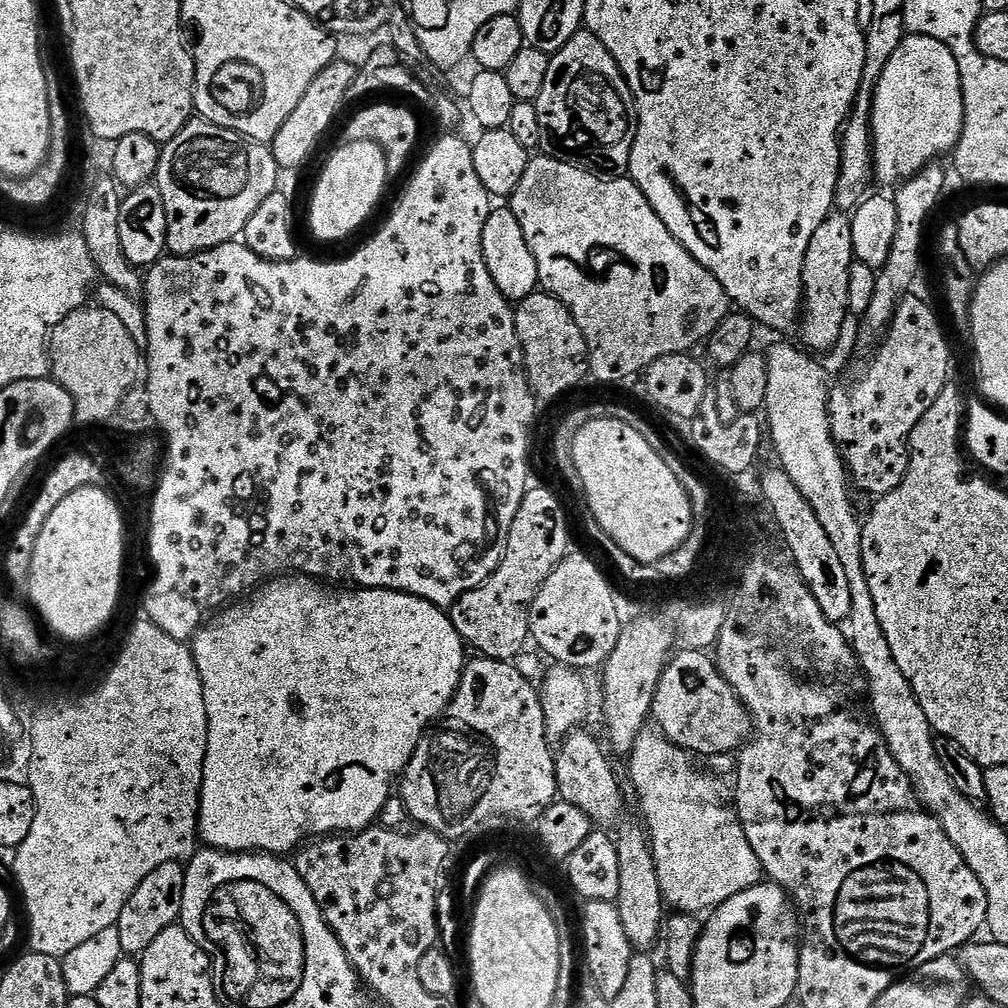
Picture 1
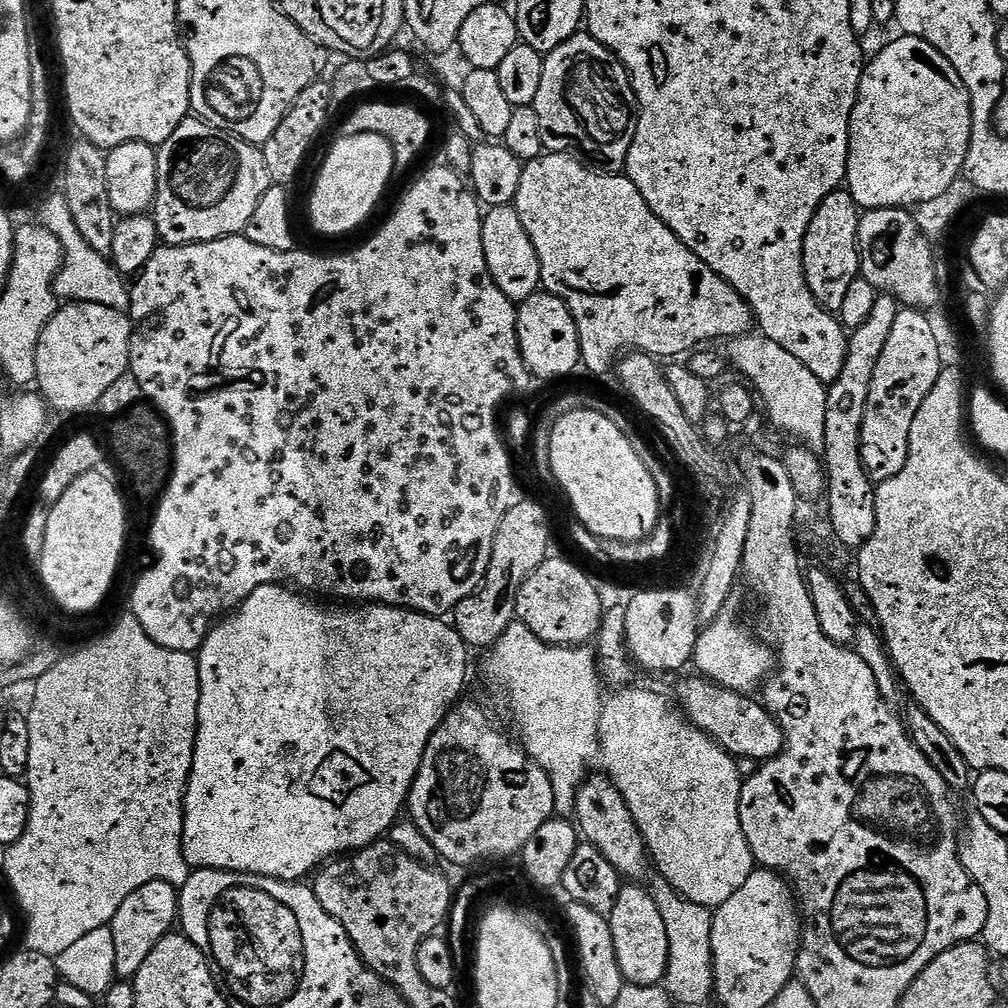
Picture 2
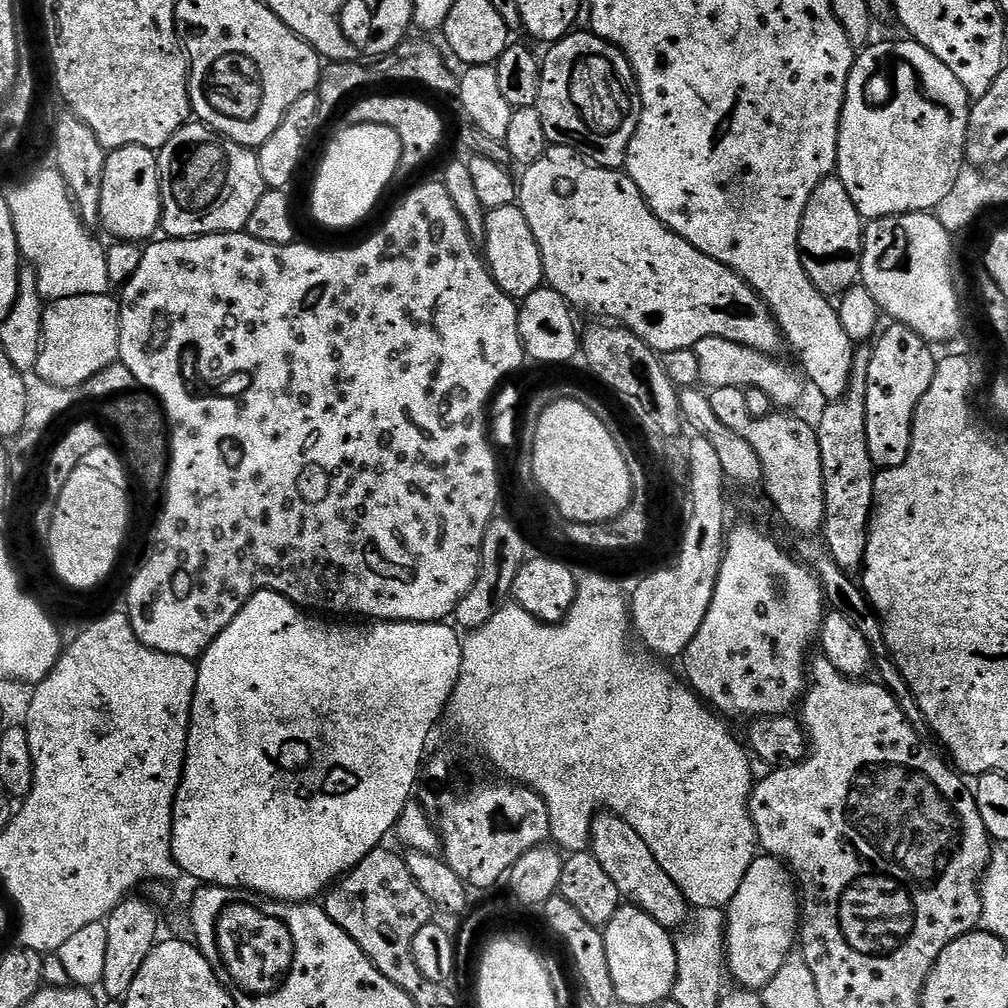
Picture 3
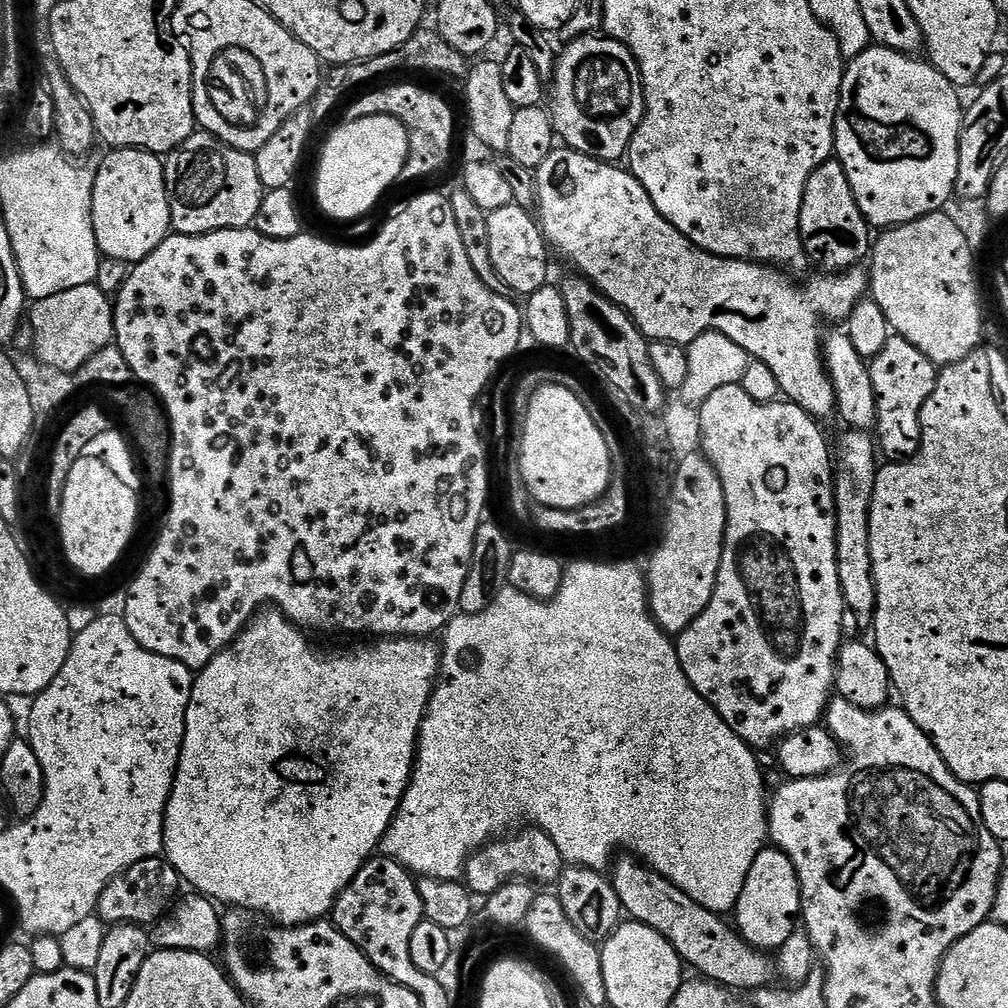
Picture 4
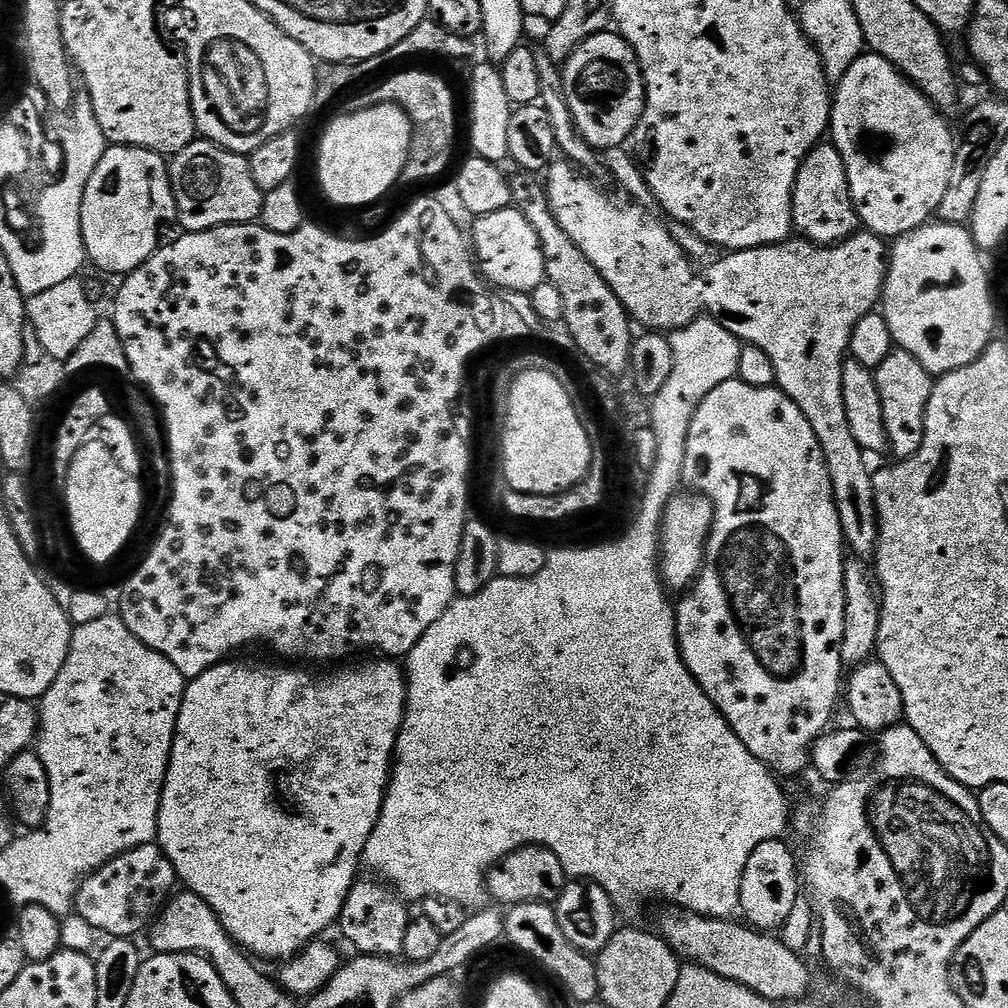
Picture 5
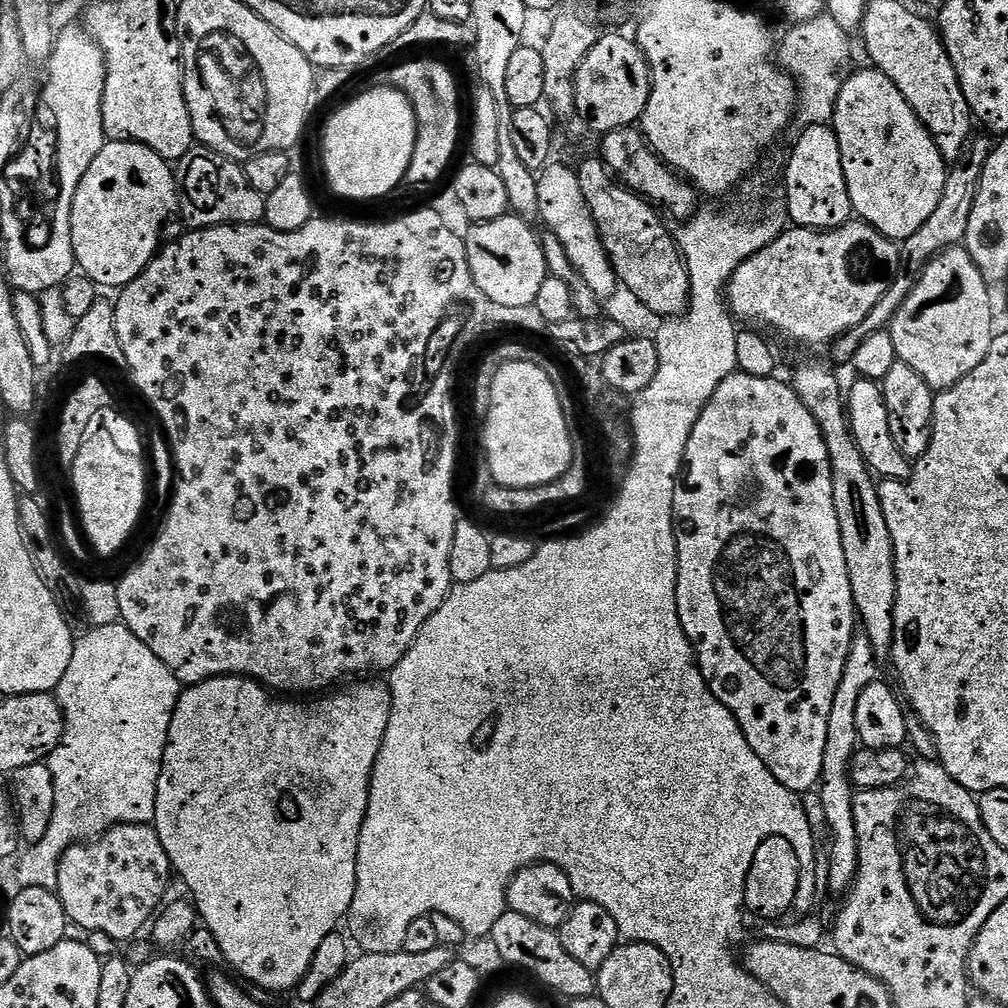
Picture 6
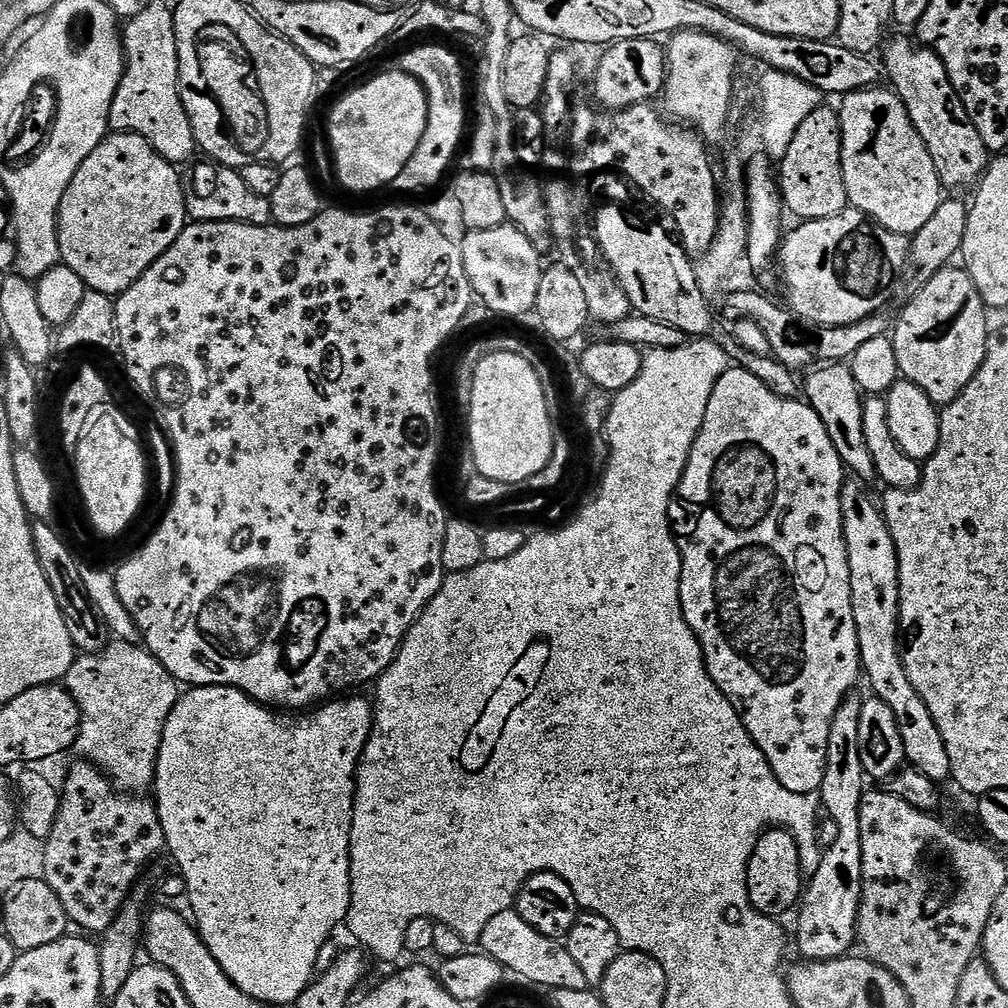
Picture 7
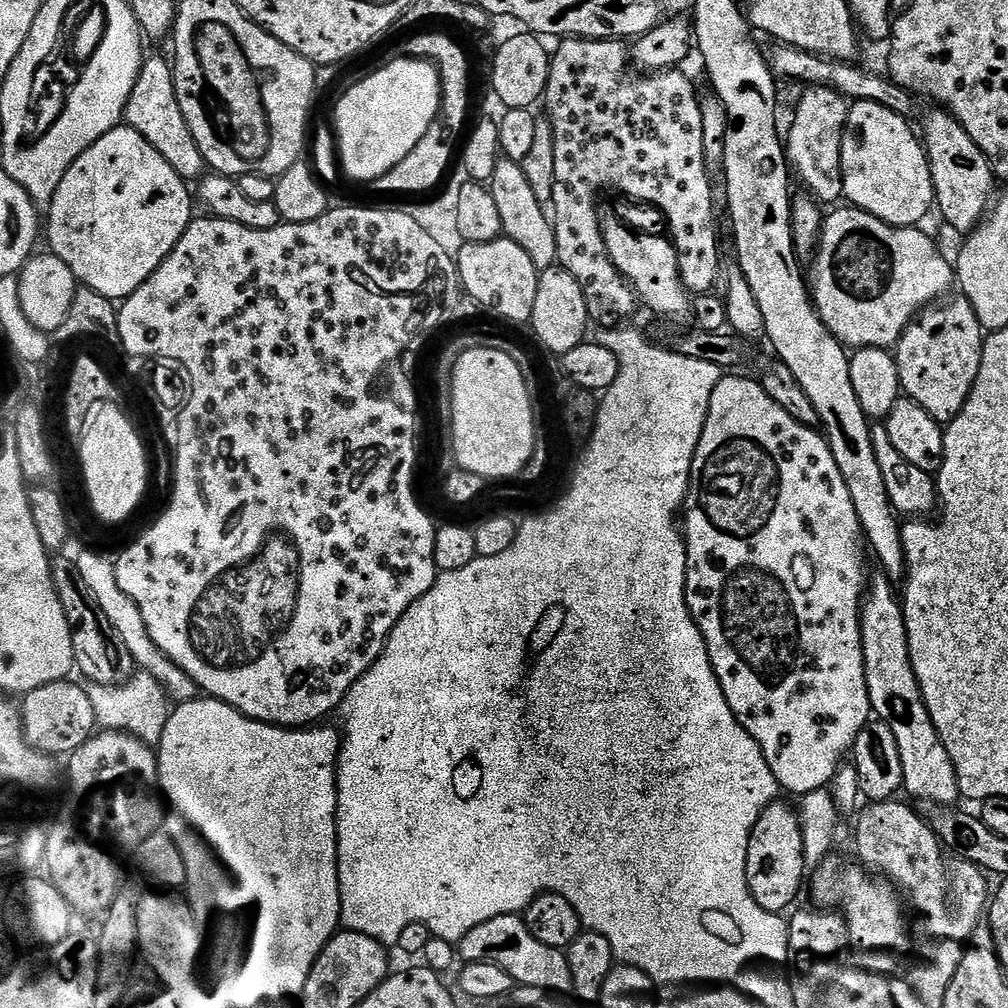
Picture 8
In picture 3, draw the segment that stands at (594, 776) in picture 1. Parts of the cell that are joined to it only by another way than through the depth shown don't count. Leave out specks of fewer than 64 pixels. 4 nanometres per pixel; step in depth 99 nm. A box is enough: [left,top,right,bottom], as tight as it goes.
[590,810,689,930]

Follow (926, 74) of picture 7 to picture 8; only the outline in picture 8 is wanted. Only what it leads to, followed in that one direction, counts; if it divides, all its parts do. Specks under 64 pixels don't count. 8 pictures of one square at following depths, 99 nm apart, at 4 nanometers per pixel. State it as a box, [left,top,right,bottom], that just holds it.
[922,107,998,234]

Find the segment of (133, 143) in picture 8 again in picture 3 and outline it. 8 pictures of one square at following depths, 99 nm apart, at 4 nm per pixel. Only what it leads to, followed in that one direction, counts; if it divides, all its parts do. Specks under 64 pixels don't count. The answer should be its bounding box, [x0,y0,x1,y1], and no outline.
[102,146,163,242]

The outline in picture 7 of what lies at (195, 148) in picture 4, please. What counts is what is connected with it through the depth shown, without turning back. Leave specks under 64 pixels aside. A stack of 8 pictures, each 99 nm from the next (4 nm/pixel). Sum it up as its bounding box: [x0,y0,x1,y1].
[183,162,272,226]

